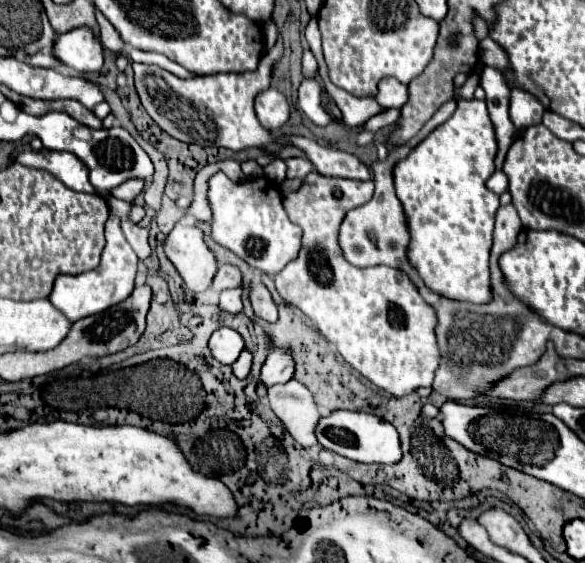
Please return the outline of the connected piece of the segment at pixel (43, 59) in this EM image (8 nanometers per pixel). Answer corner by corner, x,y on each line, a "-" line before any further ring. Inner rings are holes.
40,51
30,57
29,63
37,67
51,68
57,66
59,61
52,54

